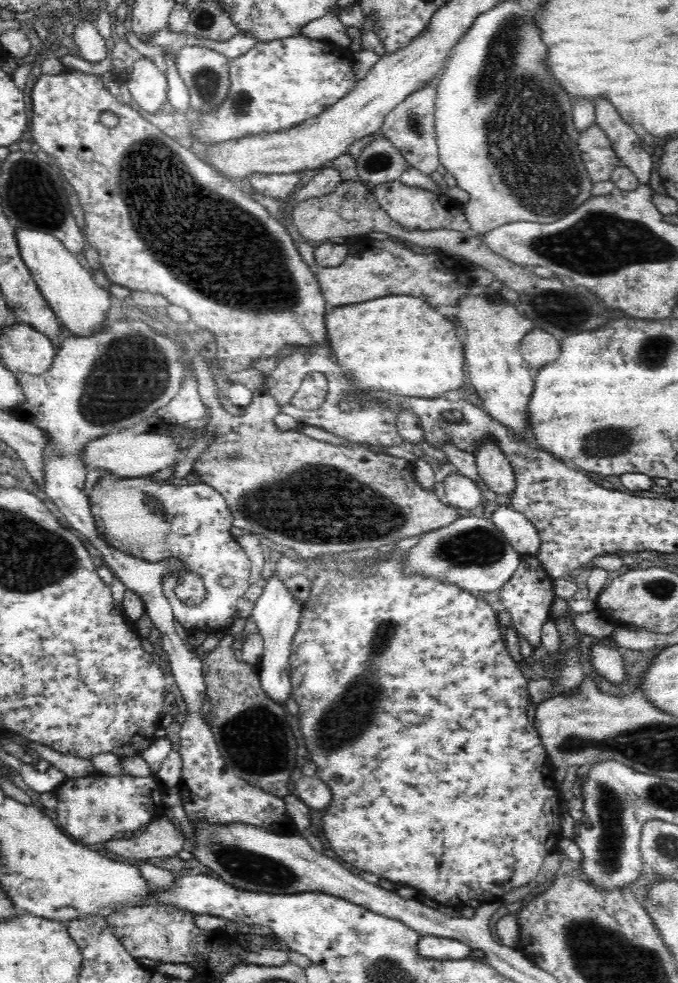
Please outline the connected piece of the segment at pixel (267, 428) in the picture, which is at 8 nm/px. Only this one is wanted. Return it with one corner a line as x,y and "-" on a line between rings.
194,355
191,357
191,366
197,376
202,402
211,416
201,436
212,434
215,437
195,460
192,470
200,476
203,484
214,488
224,497
236,528
287,546
296,551
301,560
312,560
324,554
351,554
367,548
378,550
390,542
433,532
457,520
460,511
443,504
434,491
423,490
414,478
412,463
405,459
368,451
363,444
343,447
310,438
296,429
279,428
275,417
280,413
280,405
268,393
256,392
245,407
244,415
228,413
220,403
218,386
206,359
202,355

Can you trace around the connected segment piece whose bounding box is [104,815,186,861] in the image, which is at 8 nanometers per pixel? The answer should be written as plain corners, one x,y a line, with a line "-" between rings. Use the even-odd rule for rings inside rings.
163,815
153,818
138,838
123,835
104,842
107,852
142,861
160,856
176,856
185,848
185,844
186,837
182,831

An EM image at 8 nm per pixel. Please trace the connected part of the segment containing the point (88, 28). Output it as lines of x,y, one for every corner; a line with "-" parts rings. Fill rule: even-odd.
89,16
80,17
80,22
72,36
79,58
88,62
100,62
106,58
107,47
105,40
100,36
96,24
89,21

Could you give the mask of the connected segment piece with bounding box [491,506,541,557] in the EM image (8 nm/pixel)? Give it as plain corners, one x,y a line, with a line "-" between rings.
499,506
492,514
491,522
505,539
512,545
516,553
536,557
540,549
540,535
524,514
515,510
514,506

